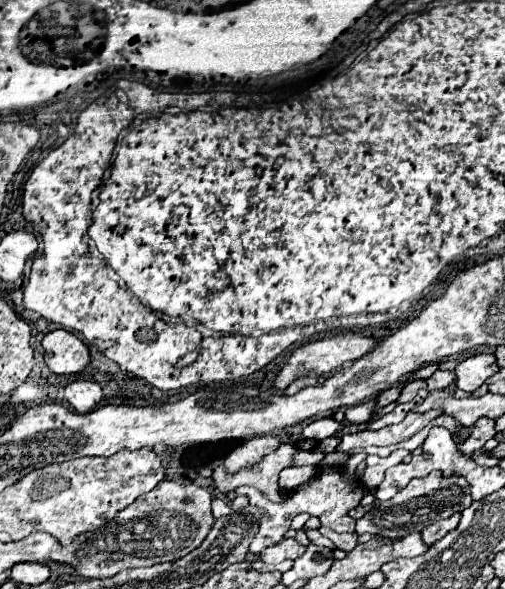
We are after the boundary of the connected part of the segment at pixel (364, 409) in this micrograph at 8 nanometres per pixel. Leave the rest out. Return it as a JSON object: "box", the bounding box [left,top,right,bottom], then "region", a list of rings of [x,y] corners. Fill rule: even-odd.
{"box":[344,397,378,423],"region":[[[372,397],[372,399],[366,399],[364,403],[358,403],[358,405],[348,407],[344,411],[346,421],[350,421],[350,423],[366,423],[370,419],[374,407],[376,407],[376,401],[378,401],[378,397]]]}

